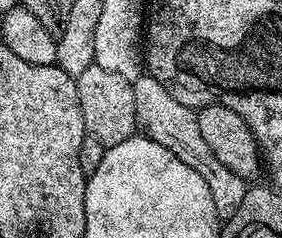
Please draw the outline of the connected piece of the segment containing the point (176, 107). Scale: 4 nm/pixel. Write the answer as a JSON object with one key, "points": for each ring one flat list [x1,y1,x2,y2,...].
{"points":[[148,75,138,77,133,82,133,90,138,130,155,143,159,143,159,147,167,147,171,155,183,159,183,163,187,163,191,171,199,171,199,175,203,175,203,183,207,183,211,191,211,199,215,199,215,211,218,217,222,219,233,217,239,203,243,203,243,195,247,188,246,178,235,175,227,167,223,167,223,163,219,163,215,155,211,155,207,143,203,143,203,135,199,135,196,112,190,106,179,103,179,99,175,99,175,95,171,95,171,91,167,91,167,87,163,87,163,83,159,83,159,79,154,77]]}

